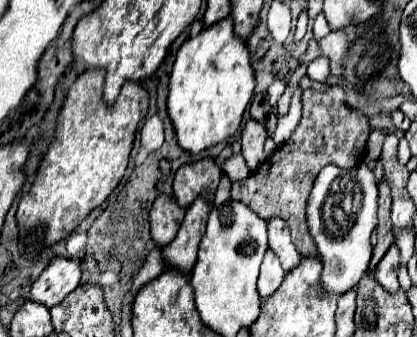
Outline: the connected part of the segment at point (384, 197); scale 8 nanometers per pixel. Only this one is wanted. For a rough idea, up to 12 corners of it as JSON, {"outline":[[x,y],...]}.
{"outline":[[379,183],[379,225],[369,271],[393,243],[391,187]]}

